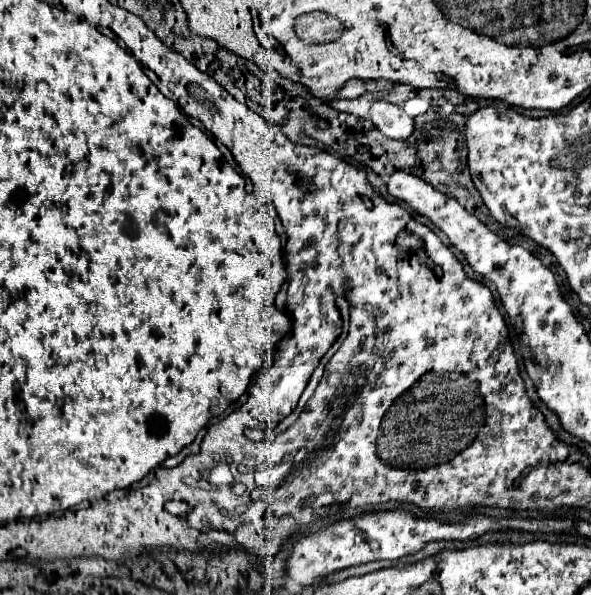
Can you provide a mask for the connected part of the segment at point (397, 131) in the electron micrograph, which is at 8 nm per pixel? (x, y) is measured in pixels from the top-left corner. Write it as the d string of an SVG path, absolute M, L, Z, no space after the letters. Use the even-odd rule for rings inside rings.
M377 100L371 104L371 122L389 138L407 140L415 130L415 120L405 114L401 106L387 100Z

